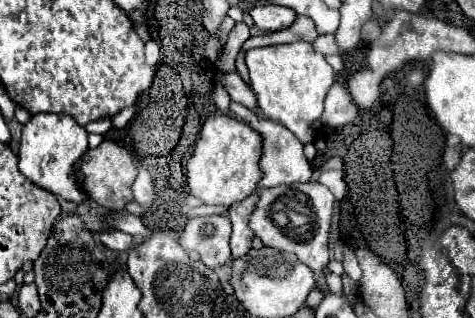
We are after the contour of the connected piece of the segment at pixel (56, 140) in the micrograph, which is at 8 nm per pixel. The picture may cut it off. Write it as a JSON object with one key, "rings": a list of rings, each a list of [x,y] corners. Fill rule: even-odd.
{"rings":[[[37,113],[27,125],[23,125],[23,135],[19,143],[19,171],[39,185],[41,189],[81,205],[87,199],[87,193],[77,183],[75,163],[87,153],[87,131],[77,125],[69,115]]]}

